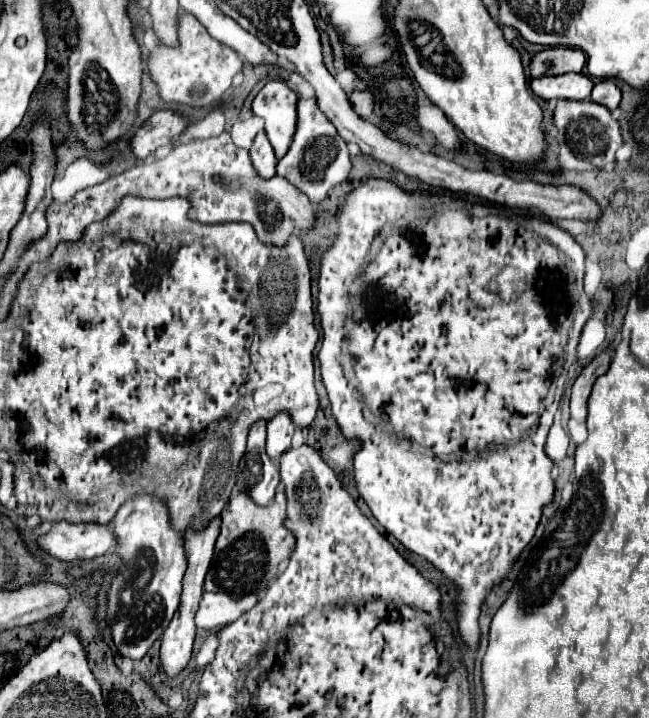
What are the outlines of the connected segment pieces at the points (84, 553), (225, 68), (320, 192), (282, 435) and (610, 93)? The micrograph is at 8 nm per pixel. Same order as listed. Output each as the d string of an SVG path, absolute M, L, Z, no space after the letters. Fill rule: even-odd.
M59 522L37 538L37 546L61 562L93 560L113 548L113 530L101 524Z
M195 16L181 18L183 22L177 26L179 46L169 48L157 44L157 48L147 58L147 72L163 102L179 102L193 108L205 108L223 98L223 94L231 88L233 76L241 72L243 62L235 50L225 48L221 42L211 38Z
M315 96L299 98L297 102L297 126L289 152L279 160L277 174L293 182L313 204L319 204L327 192L341 184L351 170L351 158L345 140L337 134L337 128L321 114Z
M277 414L277 418L267 422L265 450L271 460L277 460L285 450L291 448L293 432L295 432L295 426L293 422L289 422L287 414Z
M603 80L603 82L595 84L595 88L591 92L591 100L607 106L609 110L615 110L621 102L621 90L615 86L613 80Z

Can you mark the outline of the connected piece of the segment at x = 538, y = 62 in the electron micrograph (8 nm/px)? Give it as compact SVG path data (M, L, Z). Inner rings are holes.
M545 48L535 52L529 64L531 78L537 76L555 76L567 72L581 72L585 66L585 56L581 50L575 48Z

